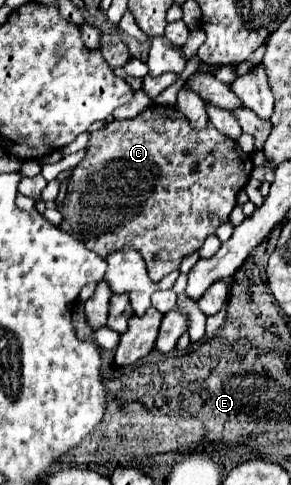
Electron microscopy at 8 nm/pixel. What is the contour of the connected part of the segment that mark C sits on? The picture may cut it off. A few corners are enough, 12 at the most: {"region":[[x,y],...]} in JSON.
{"region":[[170,106],[90,132],[60,230],[152,282],[224,224],[252,158]]}

